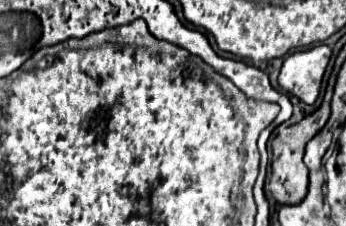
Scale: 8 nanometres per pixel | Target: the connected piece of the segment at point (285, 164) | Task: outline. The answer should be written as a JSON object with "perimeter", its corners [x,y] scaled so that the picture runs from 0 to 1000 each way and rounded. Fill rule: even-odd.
{"perimeter":[[[936,438],[936,456],[925,465],[919,491],[908,491],[902,509],[879,518],[867,544],[850,544],[827,571],[827,597],[815,624],[803,624],[798,642],[786,642],[786,783],[780,783],[780,854],[786,872],[809,898],[809,907],[832,907],[832,898],[867,898],[884,854],[890,854],[890,739],[879,730],[873,695],[879,695],[879,659],[884,633],[942,553],[954,518],[954,438]]]}

